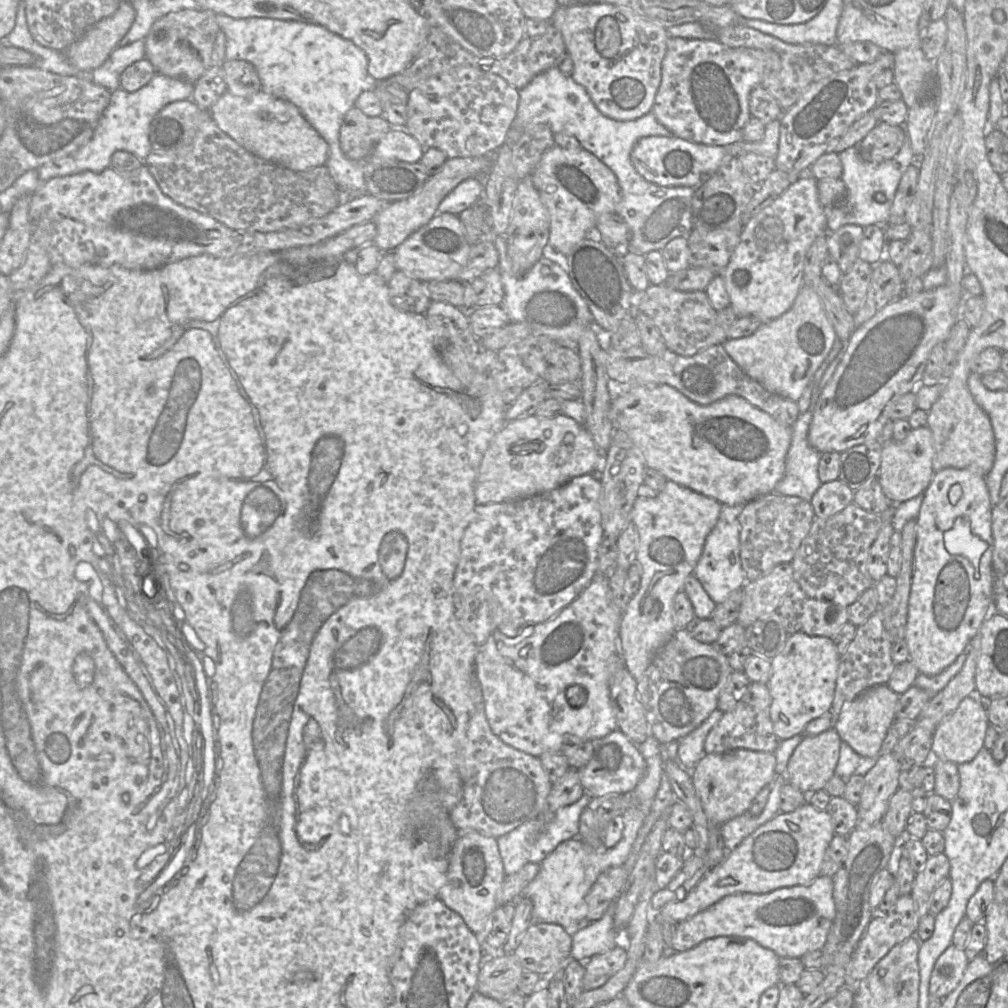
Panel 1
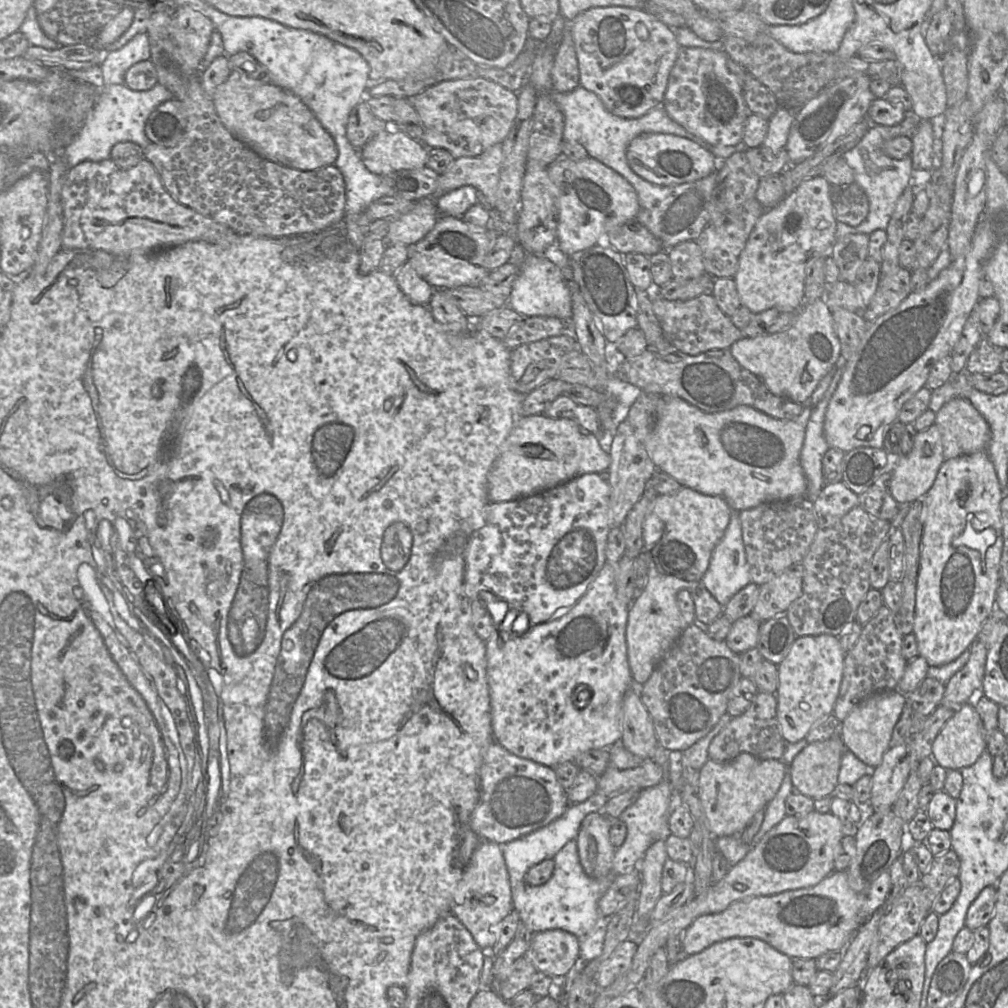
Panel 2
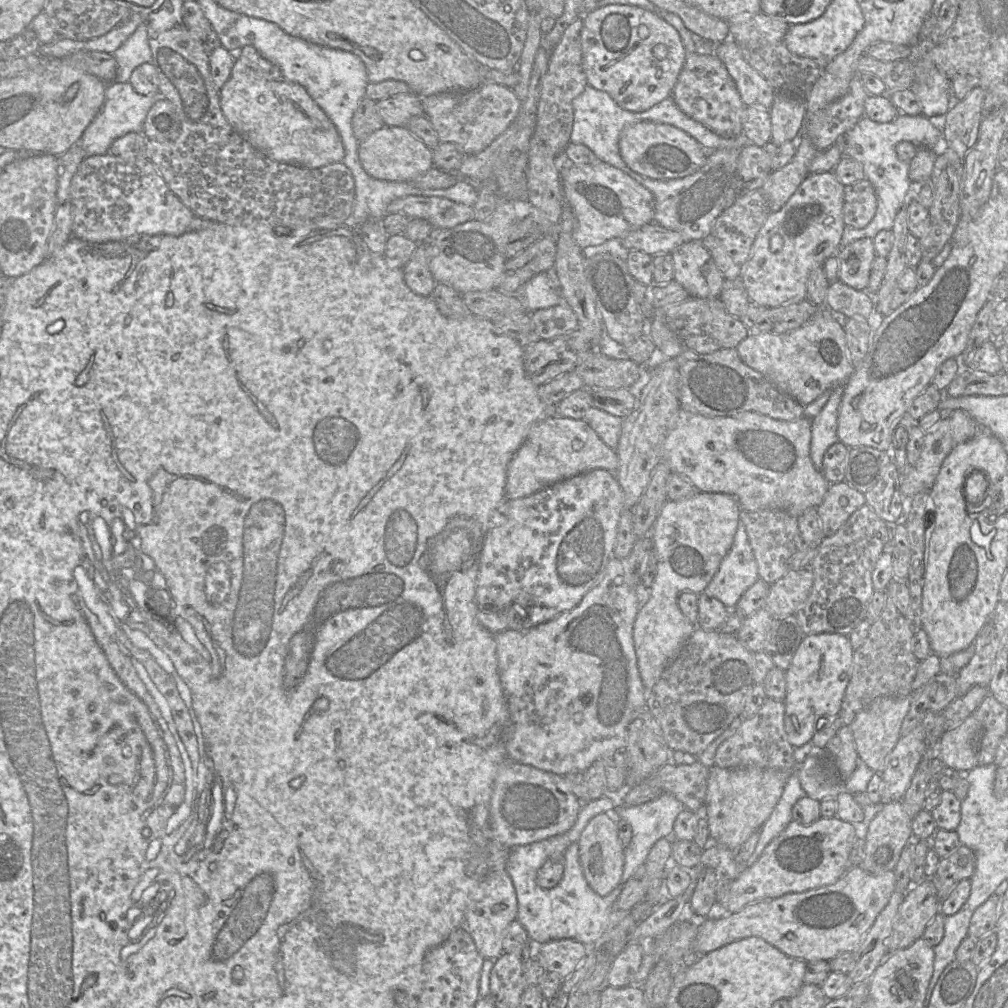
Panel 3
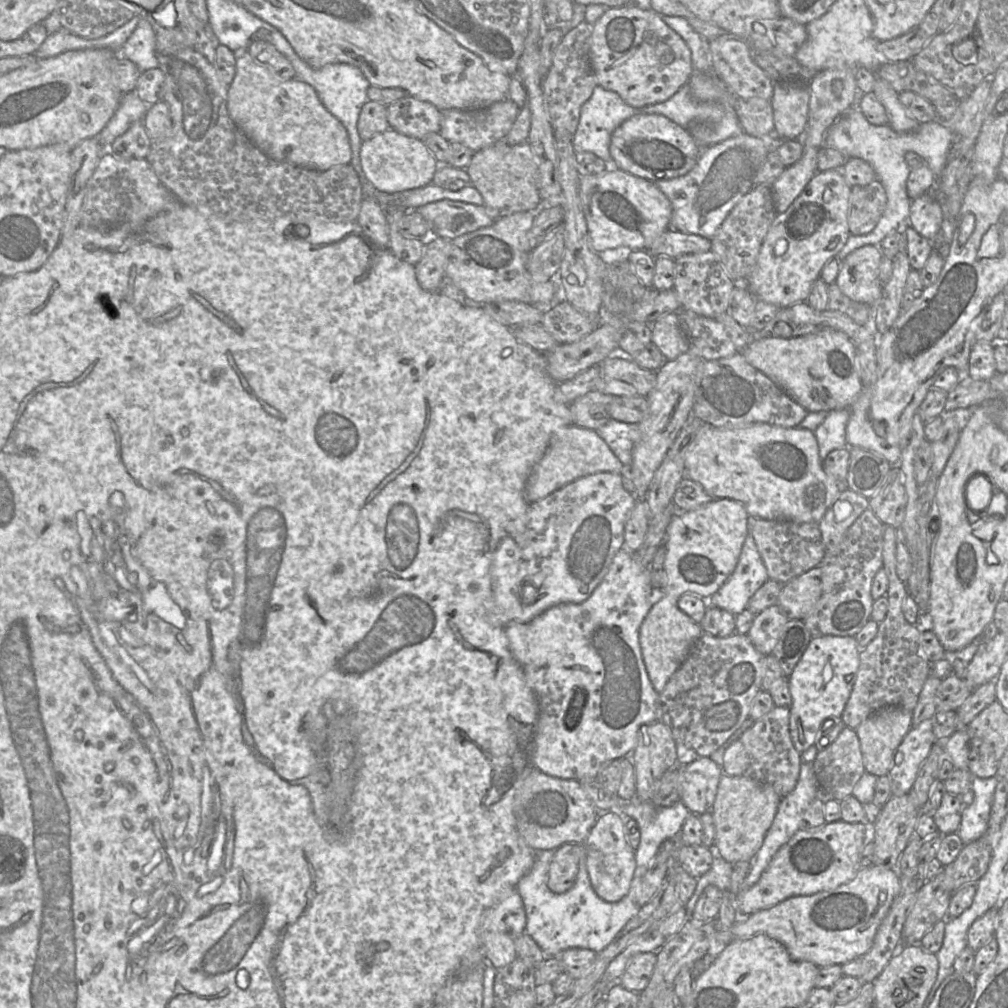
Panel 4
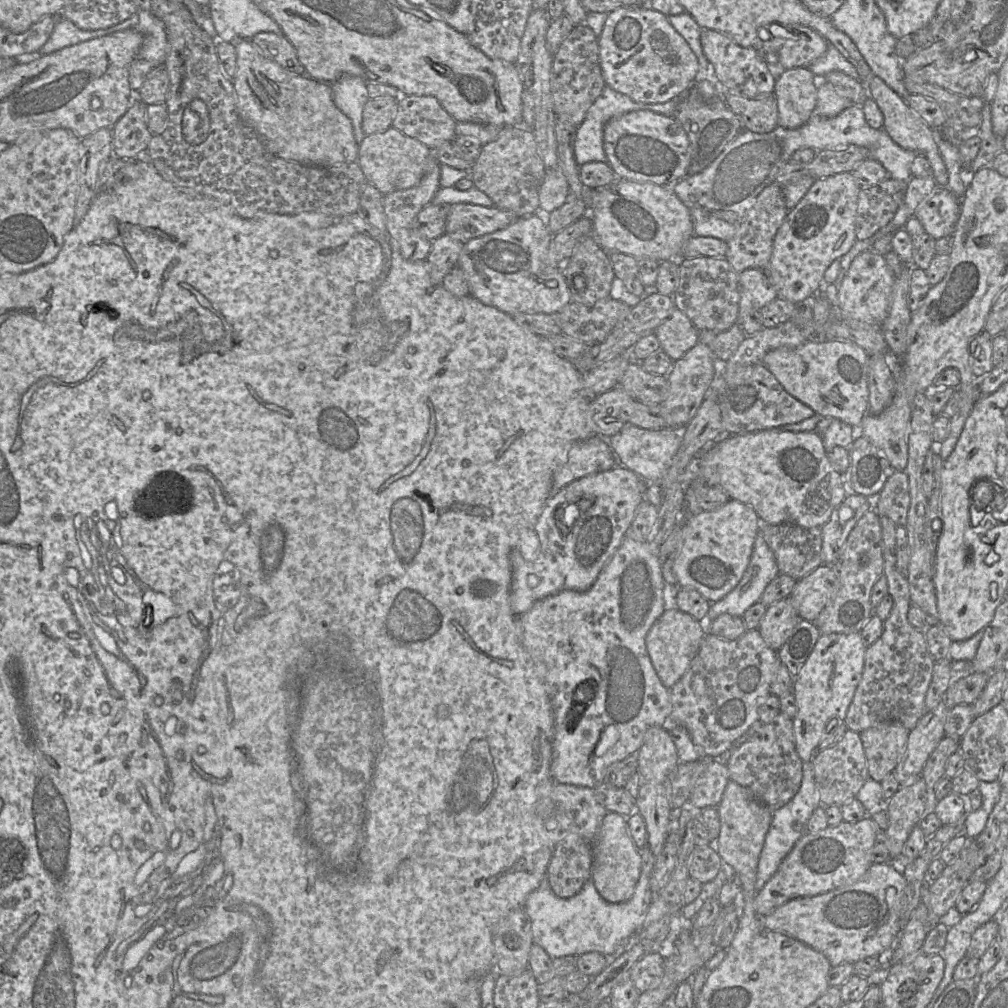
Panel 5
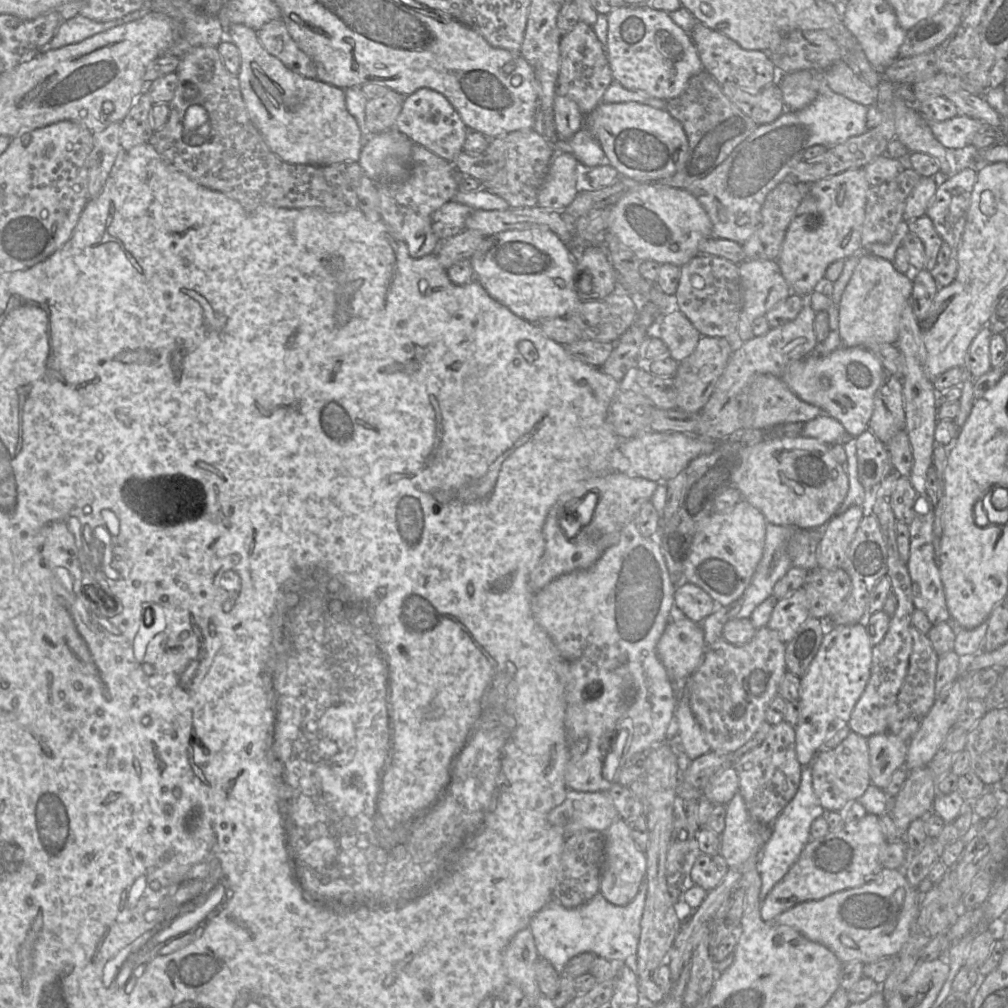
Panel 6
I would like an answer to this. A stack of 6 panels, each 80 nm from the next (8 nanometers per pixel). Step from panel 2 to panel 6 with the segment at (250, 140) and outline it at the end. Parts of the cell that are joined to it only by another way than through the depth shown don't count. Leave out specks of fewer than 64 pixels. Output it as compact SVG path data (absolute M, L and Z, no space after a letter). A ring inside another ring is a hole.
M234 24L228 29L226 38L240 52L240 70L237 77L250 120L273 153L292 164L333 165L358 162L365 137L346 108L343 89L318 79L303 77L288 69L278 58L267 52L258 39L257 31L250 27Z

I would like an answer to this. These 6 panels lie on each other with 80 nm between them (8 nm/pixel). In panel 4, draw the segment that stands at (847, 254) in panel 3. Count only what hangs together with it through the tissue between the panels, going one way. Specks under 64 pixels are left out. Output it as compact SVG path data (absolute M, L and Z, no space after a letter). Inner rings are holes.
M865 245L848 254L842 263L836 284L841 292L856 302L875 306L882 294L879 278L882 253L878 246Z

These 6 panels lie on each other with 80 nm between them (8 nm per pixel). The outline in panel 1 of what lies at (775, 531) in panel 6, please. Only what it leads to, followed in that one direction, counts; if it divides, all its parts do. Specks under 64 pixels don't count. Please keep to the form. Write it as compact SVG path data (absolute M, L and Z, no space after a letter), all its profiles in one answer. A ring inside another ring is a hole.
M745 504L722 505L718 521L708 534L702 554L693 571L716 604L724 602L735 589L743 587L748 581L740 559L739 515Z

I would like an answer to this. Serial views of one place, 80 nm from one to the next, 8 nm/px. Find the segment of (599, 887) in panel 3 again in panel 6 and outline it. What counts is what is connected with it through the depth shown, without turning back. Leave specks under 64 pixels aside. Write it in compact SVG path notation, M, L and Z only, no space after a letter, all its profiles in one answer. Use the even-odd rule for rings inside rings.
M618 818L604 833L604 859L602 864L600 888L601 895L616 906L629 904L639 892L646 879L647 860L645 853L636 845L631 836L628 822Z

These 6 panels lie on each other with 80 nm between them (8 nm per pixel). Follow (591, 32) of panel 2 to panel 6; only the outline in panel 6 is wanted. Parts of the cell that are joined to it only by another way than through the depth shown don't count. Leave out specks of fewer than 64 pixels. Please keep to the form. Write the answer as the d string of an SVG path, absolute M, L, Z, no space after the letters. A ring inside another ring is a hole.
M627 6L608 14L606 54L615 82L628 90L645 92L652 98L669 101L682 94L689 80L703 70L691 36L675 24L668 13L651 6Z

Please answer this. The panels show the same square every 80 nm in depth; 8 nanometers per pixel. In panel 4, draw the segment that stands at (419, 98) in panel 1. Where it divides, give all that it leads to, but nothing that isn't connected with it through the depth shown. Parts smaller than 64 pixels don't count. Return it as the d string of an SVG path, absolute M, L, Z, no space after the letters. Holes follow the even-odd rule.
M507 98L493 103L491 106L477 110L449 109L441 111L441 127L439 134L451 142L461 143L473 152L502 140L511 129L520 108Z

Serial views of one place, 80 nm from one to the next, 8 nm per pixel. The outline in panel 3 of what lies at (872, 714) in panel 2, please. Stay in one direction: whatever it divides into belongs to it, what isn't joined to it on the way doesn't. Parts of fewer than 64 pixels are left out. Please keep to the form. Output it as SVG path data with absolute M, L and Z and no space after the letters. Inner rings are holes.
M884 696L875 699L861 710L849 725L858 756L874 774L886 768L886 758L901 738L901 725L910 709L908 696Z

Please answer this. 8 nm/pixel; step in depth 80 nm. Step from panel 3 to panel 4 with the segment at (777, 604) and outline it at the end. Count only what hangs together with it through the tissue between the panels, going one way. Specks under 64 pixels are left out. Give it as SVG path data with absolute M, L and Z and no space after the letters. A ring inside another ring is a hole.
M814 567L783 584L778 605L789 619L804 620L822 594L822 571Z

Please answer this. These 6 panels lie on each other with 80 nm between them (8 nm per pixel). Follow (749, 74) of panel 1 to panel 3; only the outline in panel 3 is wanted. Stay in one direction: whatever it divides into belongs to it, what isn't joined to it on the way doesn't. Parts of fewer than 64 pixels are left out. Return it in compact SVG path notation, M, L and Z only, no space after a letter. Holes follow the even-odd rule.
M697 51L687 54L671 97L684 114L715 134L731 138L742 133L746 106L723 62L712 52Z

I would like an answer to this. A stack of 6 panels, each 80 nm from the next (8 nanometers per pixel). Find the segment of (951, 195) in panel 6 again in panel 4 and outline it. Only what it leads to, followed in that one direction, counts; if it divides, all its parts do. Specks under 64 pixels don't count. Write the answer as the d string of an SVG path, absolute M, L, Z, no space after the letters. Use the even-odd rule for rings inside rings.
M923 194L911 201L909 225L926 239L933 239L940 232L943 214L938 201Z

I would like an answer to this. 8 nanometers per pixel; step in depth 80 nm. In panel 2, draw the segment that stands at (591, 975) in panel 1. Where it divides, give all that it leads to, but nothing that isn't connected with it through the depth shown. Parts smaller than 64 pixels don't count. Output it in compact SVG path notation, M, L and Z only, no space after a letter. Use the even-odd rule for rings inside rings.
M626 940L616 947L594 978L600 989L610 986L620 975L630 969L637 948L638 944L631 940Z

